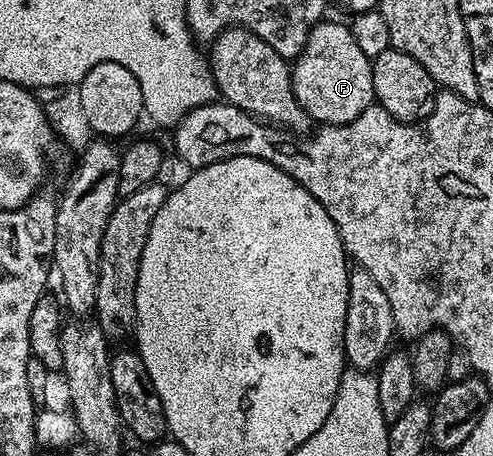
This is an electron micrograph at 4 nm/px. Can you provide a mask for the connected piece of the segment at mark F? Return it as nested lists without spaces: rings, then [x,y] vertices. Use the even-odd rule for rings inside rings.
[[[330,19],[319,20],[290,69],[296,102],[300,102],[311,121],[319,125],[347,124],[360,118],[366,107],[375,103],[371,57],[366,56],[356,38],[352,38],[349,23],[337,24]]]

